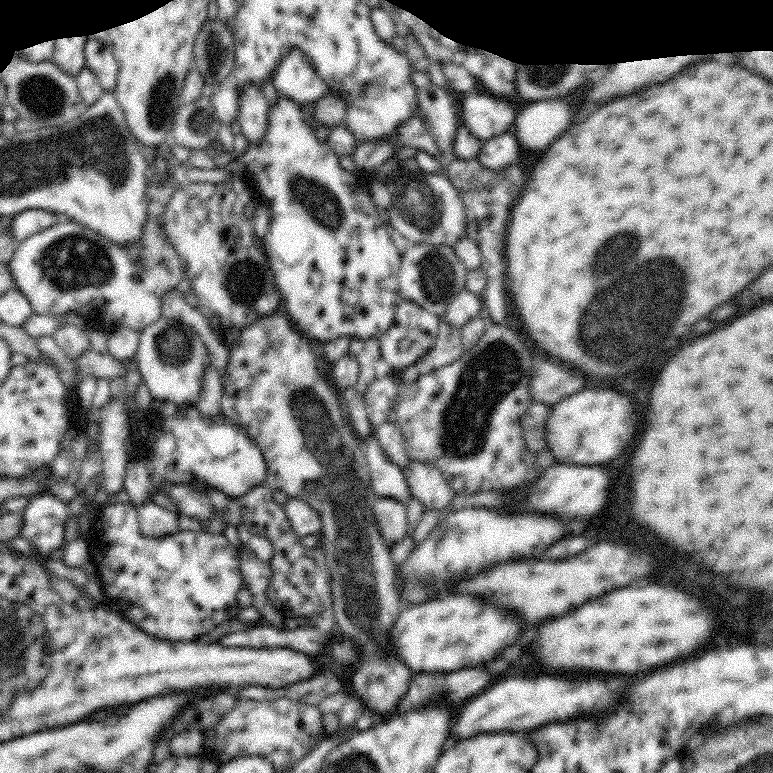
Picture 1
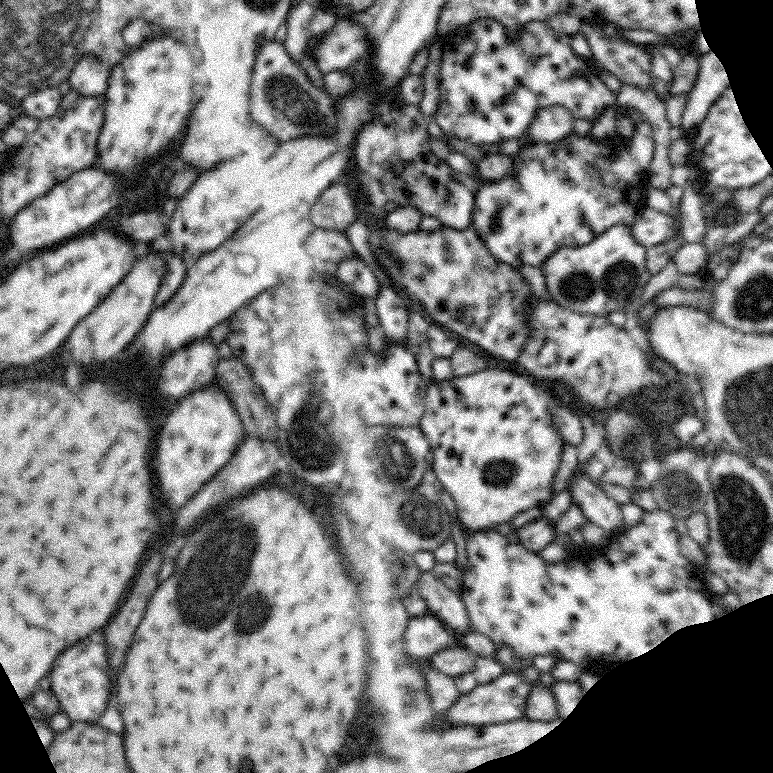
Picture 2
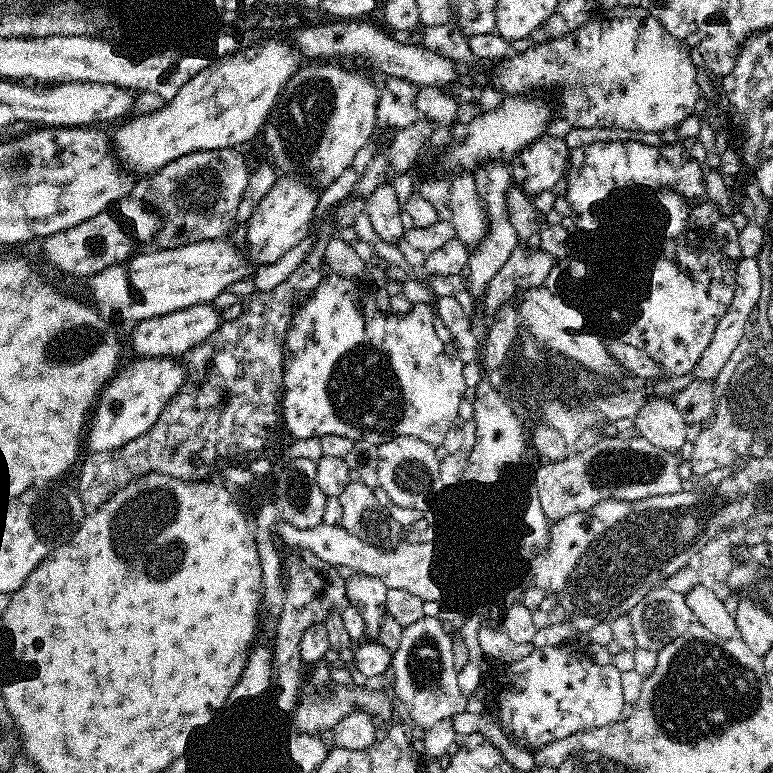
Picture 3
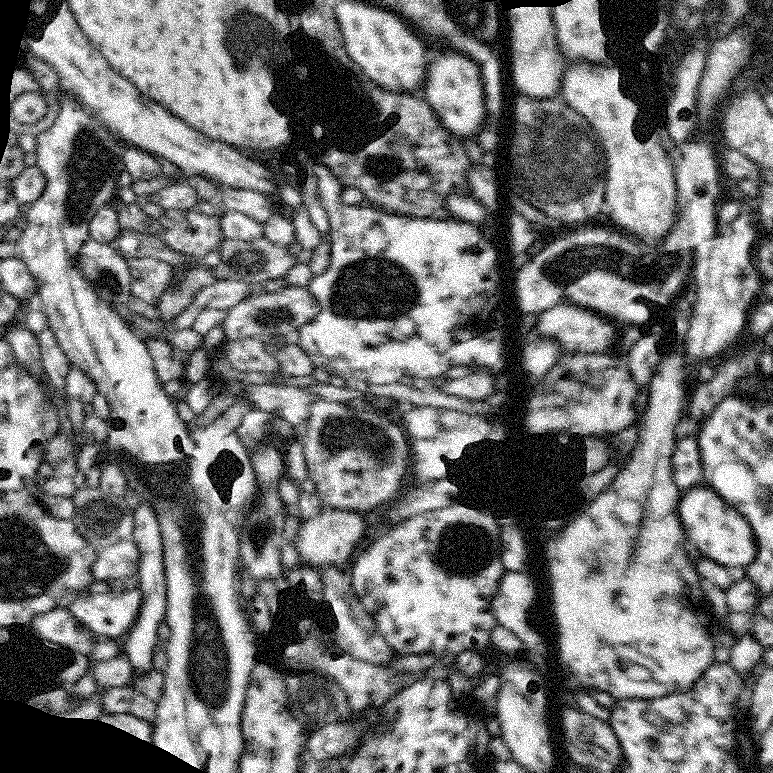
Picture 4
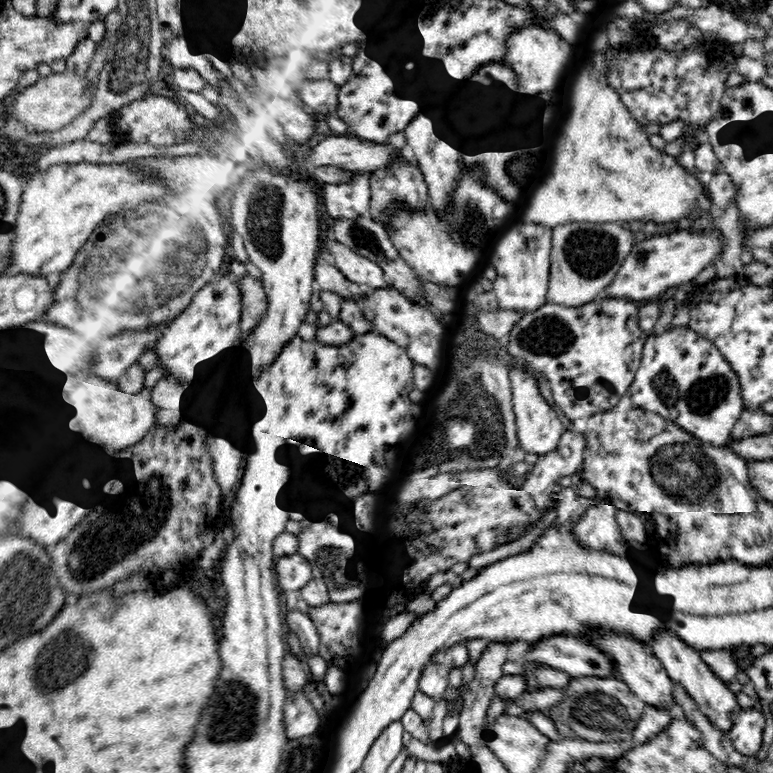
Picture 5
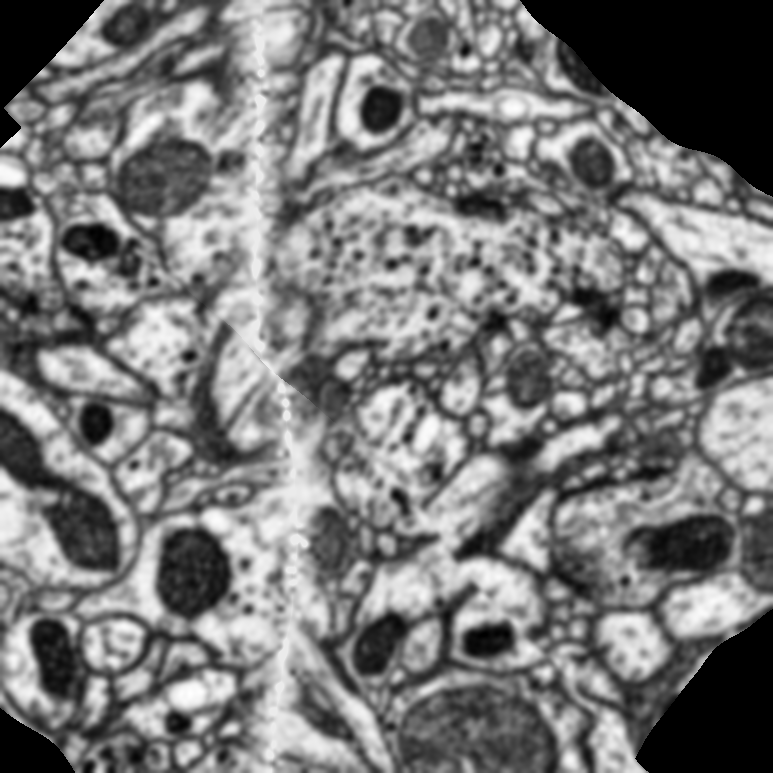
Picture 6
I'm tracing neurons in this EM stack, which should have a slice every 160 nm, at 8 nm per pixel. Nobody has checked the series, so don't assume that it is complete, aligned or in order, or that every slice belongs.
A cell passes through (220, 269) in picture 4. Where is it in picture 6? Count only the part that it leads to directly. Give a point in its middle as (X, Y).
(515, 397)

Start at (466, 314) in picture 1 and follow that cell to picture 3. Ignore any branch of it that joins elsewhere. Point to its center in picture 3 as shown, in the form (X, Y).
(332, 474)

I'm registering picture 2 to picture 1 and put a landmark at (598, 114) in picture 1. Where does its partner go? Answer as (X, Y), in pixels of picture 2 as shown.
(348, 710)

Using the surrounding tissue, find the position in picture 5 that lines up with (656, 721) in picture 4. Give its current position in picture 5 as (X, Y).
(638, 98)

